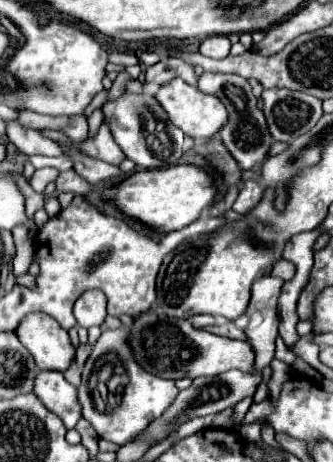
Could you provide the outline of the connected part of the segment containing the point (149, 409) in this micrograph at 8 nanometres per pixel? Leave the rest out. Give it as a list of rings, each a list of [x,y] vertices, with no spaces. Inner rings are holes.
[[[120,327],[114,331],[104,331],[96,341],[84,371],[82,385],[78,387],[78,399],[82,405],[82,415],[92,423],[98,437],[124,445],[128,439],[142,433],[148,423],[160,417],[178,389],[174,381],[160,379],[156,375],[148,375],[136,359],[132,359],[132,351],[128,351],[128,329]]]

